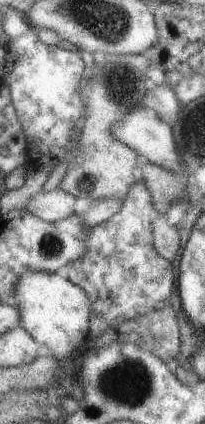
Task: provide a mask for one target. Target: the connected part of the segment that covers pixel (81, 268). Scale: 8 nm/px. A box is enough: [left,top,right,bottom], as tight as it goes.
[56,180,174,343]

